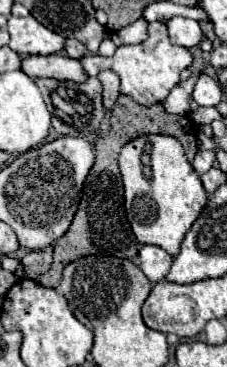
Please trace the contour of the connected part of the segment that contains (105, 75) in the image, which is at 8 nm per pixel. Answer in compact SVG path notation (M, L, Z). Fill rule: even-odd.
M101 70L97 78L103 84L103 104L105 108L113 108L117 96L119 96L119 78L113 74L113 70Z

